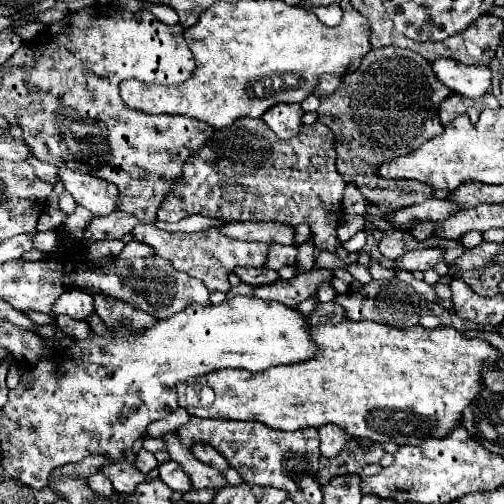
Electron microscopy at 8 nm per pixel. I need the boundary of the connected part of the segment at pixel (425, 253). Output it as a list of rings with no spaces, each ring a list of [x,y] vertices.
[[[431,248],[431,250],[413,250],[407,252],[405,256],[401,256],[401,260],[393,260],[395,262],[395,270],[407,270],[407,272],[415,272],[415,270],[429,270],[433,268],[439,260],[443,260],[441,250],[439,248]]]

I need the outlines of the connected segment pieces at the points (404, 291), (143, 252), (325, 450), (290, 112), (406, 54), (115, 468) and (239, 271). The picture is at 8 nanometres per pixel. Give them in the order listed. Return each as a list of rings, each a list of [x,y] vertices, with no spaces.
[[[371,280],[367,286],[361,286],[355,292],[339,294],[335,302],[345,308],[349,320],[371,320],[397,328],[415,326],[419,324],[419,316],[421,316],[419,294],[401,280]]]
[[[131,240],[127,242],[125,250],[119,254],[119,258],[137,258],[137,256],[149,256],[153,254],[153,248],[143,244],[143,242],[137,242],[137,240]]]
[[[327,424],[319,428],[319,438],[321,438],[321,454],[325,458],[335,458],[351,436],[343,428]]]
[[[277,104],[263,114],[263,120],[281,140],[289,140],[297,136],[297,130],[303,124],[303,114],[299,104]]]
[[[383,46],[377,50],[371,50],[359,64],[359,68],[351,74],[343,76],[341,88],[333,92],[333,96],[323,96],[321,106],[317,110],[319,122],[327,124],[335,136],[335,150],[337,150],[337,170],[347,182],[359,184],[359,190],[365,194],[365,198],[375,204],[381,212],[387,212],[387,196],[383,196],[383,178],[377,176],[377,166],[381,166],[381,160],[391,160],[397,156],[405,156],[413,152],[413,148],[421,146],[423,142],[431,140],[433,136],[443,132],[443,126],[439,120],[433,120],[437,116],[437,108],[441,100],[449,96],[449,88],[433,76],[431,64],[417,52],[395,48],[395,46]]]
[[[111,462],[111,464],[103,466],[101,470],[109,476],[115,492],[119,492],[119,494],[131,494],[139,482],[147,480],[143,472],[139,472],[133,464],[127,464],[127,462],[121,462],[121,464]]]
[[[265,266],[261,268],[235,268],[235,274],[241,278],[241,282],[247,282],[251,286],[265,286],[279,280],[277,270],[269,270]]]

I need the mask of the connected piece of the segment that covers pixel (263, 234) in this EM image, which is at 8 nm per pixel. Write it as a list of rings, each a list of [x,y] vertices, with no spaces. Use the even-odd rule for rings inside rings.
[[[229,222],[221,232],[237,240],[257,240],[265,244],[277,242],[295,246],[295,228],[281,222]]]

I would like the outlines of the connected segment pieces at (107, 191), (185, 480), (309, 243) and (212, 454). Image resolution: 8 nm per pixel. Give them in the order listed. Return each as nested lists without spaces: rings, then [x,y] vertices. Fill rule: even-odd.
[[[59,168],[59,178],[63,180],[65,190],[73,194],[75,202],[95,216],[107,216],[119,208],[119,190],[115,188],[115,184],[95,178],[91,174],[71,172],[67,168]]]
[[[173,460],[159,464],[159,476],[163,478],[163,482],[171,488],[171,490],[181,490],[181,492],[189,492],[191,490],[191,480],[189,476],[181,470],[181,466]]]
[[[313,236],[309,240],[305,240],[301,246],[299,246],[299,254],[297,254],[297,264],[299,264],[299,272],[303,270],[309,270],[313,268],[315,264],[315,242],[313,242]]]
[[[193,444],[193,448],[189,448],[189,450],[197,460],[201,460],[203,464],[207,464],[207,466],[211,466],[215,470],[229,468],[229,464],[223,460],[223,456],[209,444]]]

